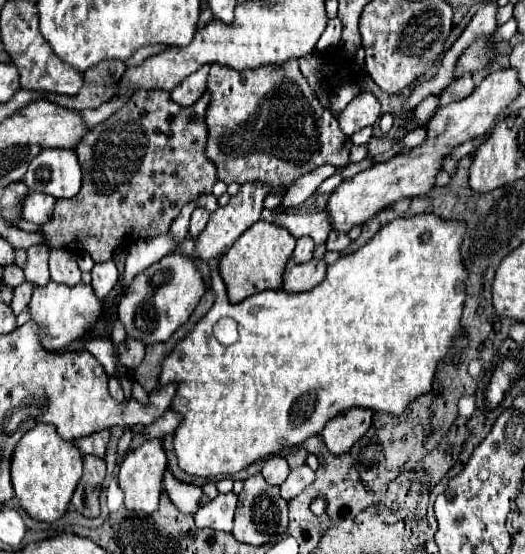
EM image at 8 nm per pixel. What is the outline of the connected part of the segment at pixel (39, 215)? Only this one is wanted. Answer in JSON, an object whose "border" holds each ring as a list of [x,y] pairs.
{"border":[[[28,193],[28,197],[24,197],[24,205],[22,205],[22,219],[36,223],[36,225],[44,225],[52,217],[54,203],[56,203],[56,199],[48,197],[44,193]]]}

